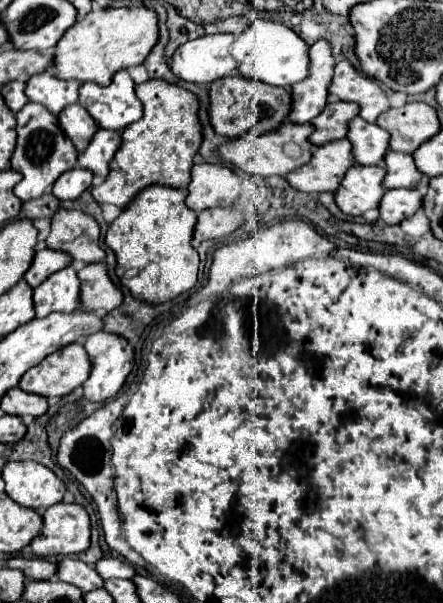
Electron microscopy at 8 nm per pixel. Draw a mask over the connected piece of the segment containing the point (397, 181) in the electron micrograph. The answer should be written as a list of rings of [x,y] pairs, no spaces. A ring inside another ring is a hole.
[[[388,152],[384,156],[384,166],[386,166],[386,176],[382,186],[386,190],[392,188],[416,188],[420,182],[422,174],[416,170],[414,160],[410,154],[402,152]]]

